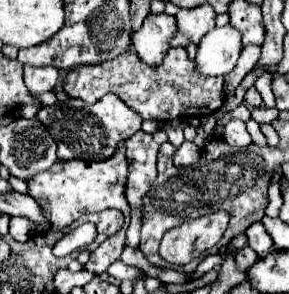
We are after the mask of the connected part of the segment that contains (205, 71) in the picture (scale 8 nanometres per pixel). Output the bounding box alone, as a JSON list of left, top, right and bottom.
[194,24,242,76]

